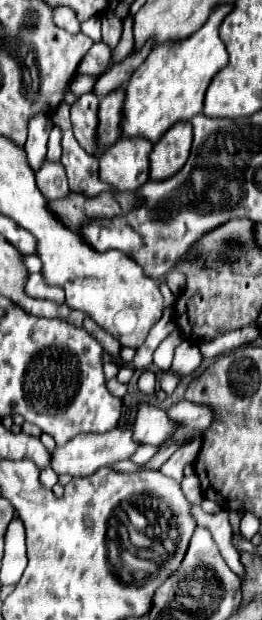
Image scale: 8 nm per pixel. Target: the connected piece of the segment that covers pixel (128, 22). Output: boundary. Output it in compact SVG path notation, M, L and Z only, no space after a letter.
M127 17L127 19L123 21L121 41L119 41L119 45L115 47L115 51L113 51L113 61L119 63L121 59L125 59L125 57L133 51L133 45L135 45L135 41L133 41L133 17Z

